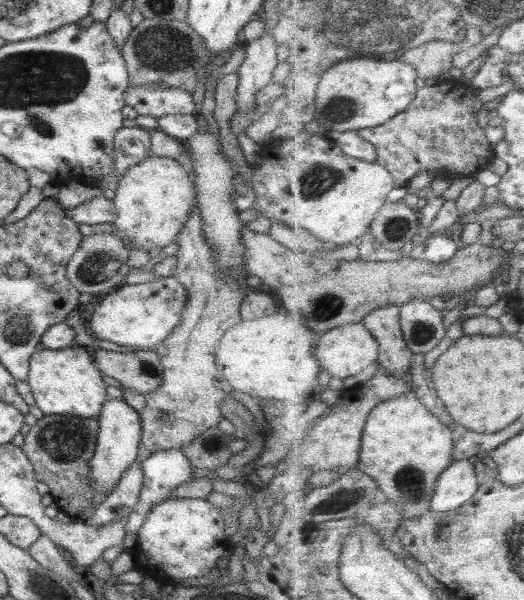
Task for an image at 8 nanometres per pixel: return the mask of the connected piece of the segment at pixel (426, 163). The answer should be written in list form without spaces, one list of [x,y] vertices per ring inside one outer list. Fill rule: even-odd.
[[[456,74],[440,79],[438,84],[418,88],[416,99],[407,107],[407,110],[389,120],[388,123],[373,128],[364,128],[358,133],[367,142],[376,146],[377,162],[392,172],[396,179],[396,187],[406,187],[411,178],[419,172],[432,172],[435,175],[443,173],[448,180],[457,176],[475,176],[478,171],[487,169],[494,153],[494,145],[487,140],[485,132],[479,126],[477,113],[484,105],[475,98],[478,88],[473,83],[463,82]]]

